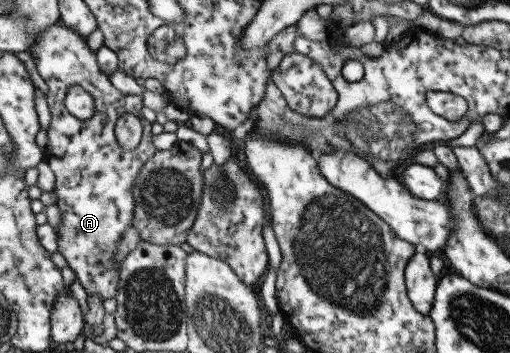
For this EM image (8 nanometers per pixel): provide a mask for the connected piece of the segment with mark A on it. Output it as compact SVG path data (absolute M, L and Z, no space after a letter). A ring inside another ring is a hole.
M61 18L56 24L45 28L37 41L29 48L28 52L35 60L36 70L48 85L47 103L51 112L51 121L48 130L48 145L45 153L46 162L56 176L55 194L61 214L61 224L58 235L58 251L67 260L68 267L76 273L80 285L88 294L100 295L103 300L112 298L118 290L120 282L120 264L113 262L113 256L117 251L118 241L134 222L134 180L140 174L140 170L148 163L148 160L156 154L153 145L151 125L141 115L142 94L130 95L120 92L109 79L109 75L103 73L97 63L95 52L88 48L86 36L80 36L72 32ZM74 85L81 86L95 102L94 117L88 120L76 118L65 107L65 96L69 88ZM123 114L133 114L142 120L143 136L136 149L122 149L115 136L116 121Z

